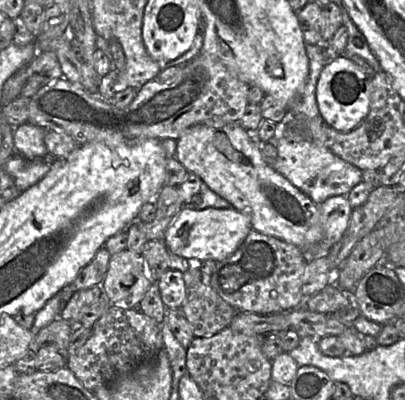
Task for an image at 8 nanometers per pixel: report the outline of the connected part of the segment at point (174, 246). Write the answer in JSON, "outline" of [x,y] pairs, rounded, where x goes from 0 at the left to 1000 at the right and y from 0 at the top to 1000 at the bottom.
{"outline":[[[454,515],[412,570],[402,605],[420,633],[464,648],[472,658],[509,650],[541,655],[570,640],[622,573],[617,540],[578,520],[474,525]]]}

